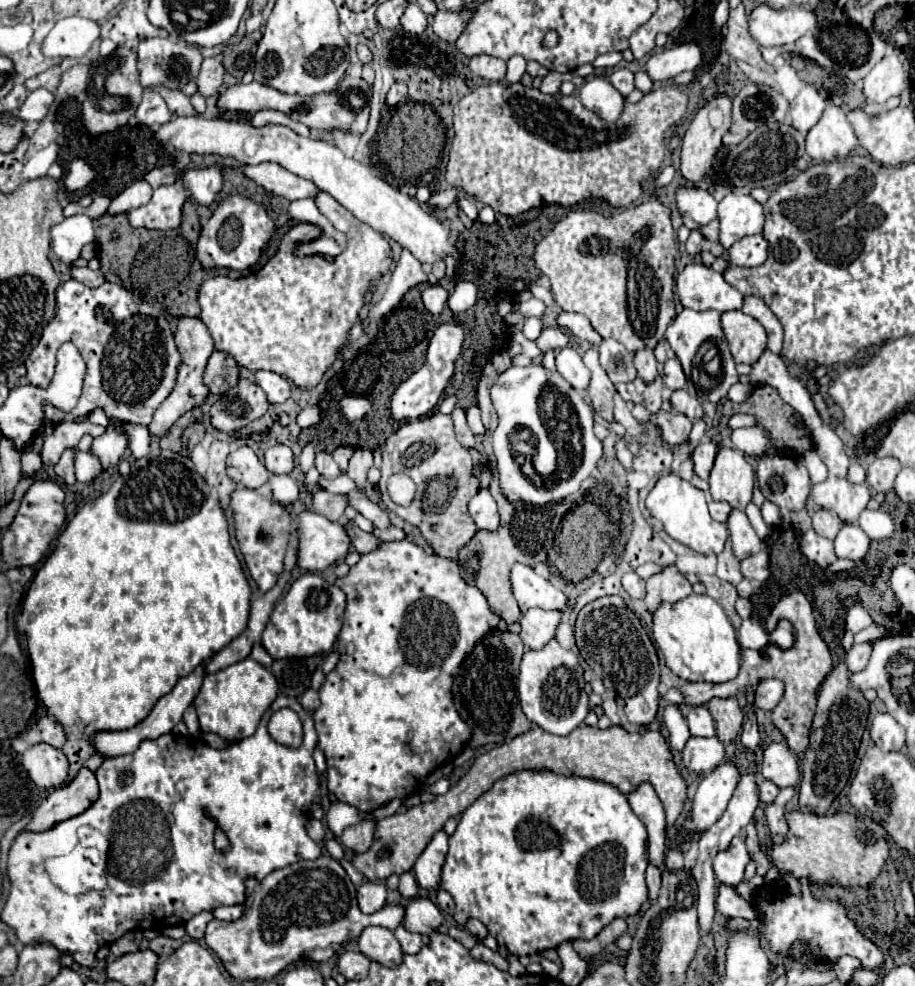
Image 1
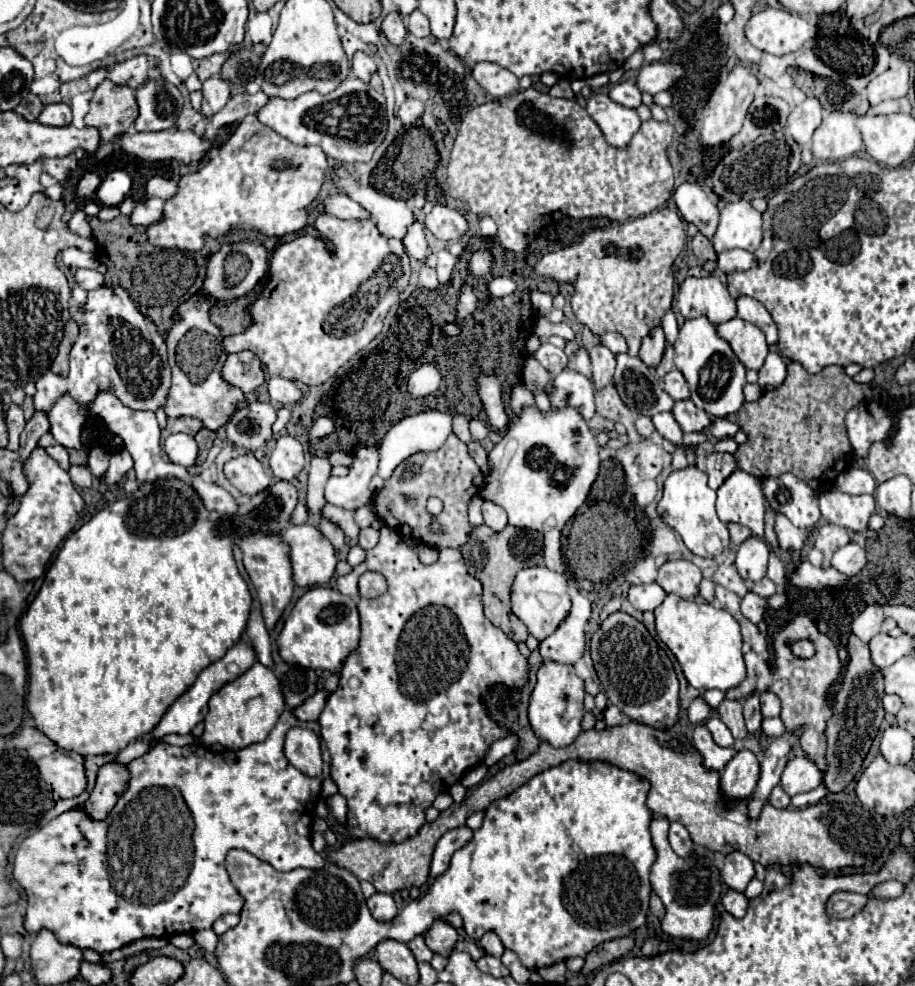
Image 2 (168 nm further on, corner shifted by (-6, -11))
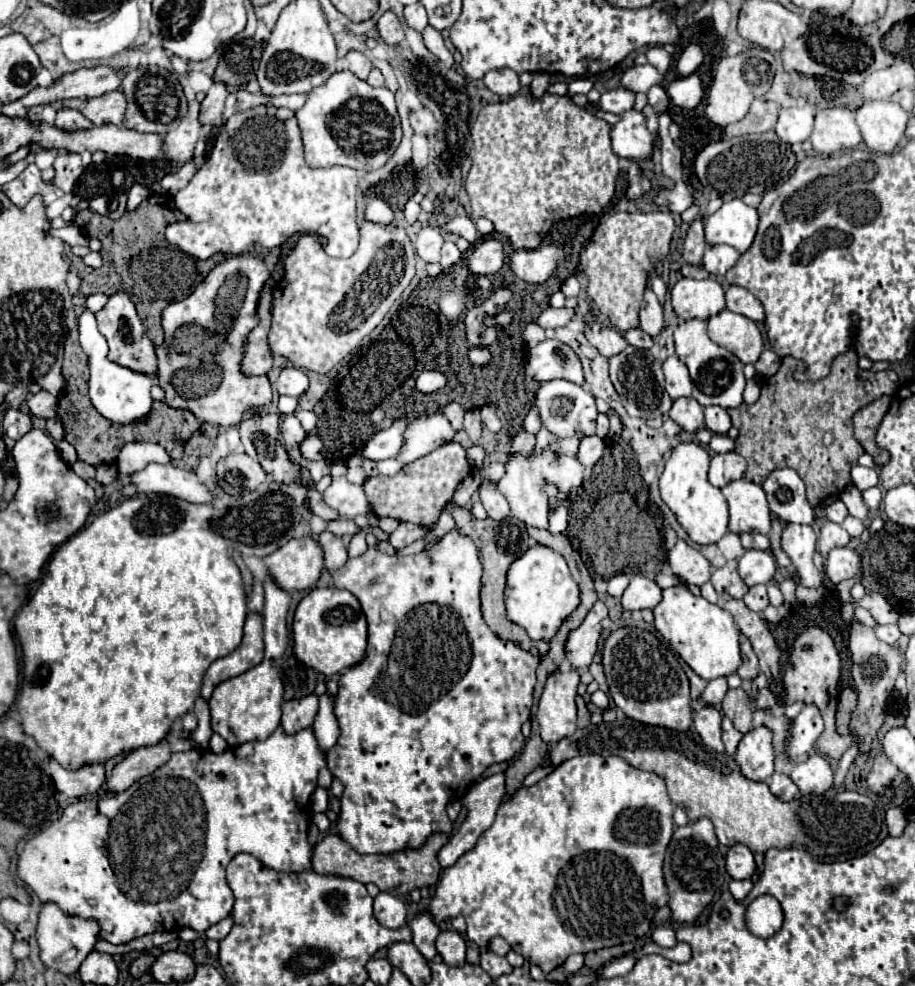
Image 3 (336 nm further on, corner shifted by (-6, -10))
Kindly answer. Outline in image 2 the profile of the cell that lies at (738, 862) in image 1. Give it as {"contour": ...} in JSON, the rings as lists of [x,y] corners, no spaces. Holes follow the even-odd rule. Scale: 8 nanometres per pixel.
{"contour":[[[734,850],[726,856],[722,878],[728,884],[728,888],[744,892],[748,882],[754,878],[754,862],[740,850]]]}

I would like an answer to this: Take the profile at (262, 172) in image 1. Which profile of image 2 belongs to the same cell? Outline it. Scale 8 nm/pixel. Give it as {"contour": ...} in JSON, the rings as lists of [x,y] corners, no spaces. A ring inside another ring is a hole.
{"contour":[[[336,194],[336,196],[326,198],[324,208],[328,214],[334,214],[336,218],[344,218],[344,220],[370,218],[370,212],[366,212],[366,208],[362,208],[358,202],[350,200],[350,196],[344,196],[344,194]]]}

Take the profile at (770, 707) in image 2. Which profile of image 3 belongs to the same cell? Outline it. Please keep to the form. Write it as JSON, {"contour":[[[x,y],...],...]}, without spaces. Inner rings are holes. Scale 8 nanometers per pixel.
{"contour":[[[762,689],[758,693],[758,699],[756,699],[756,707],[758,709],[772,709],[776,705],[776,697],[772,695],[770,689]]]}

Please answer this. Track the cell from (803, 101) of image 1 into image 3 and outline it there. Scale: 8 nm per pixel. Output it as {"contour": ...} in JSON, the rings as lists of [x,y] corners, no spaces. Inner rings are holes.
{"contour":[[[808,105],[804,107],[790,107],[784,109],[778,117],[776,133],[780,139],[786,139],[786,143],[804,143],[810,137],[814,125],[814,113],[808,113]]]}

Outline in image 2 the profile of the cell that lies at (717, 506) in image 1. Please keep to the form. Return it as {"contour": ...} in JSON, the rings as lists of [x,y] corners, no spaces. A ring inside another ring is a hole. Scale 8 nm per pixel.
{"contour":[[[728,524],[728,530],[730,530],[730,538],[732,538],[732,542],[734,542],[736,546],[754,536],[754,534],[750,532],[750,528],[744,528],[744,526],[740,526],[740,524]]]}

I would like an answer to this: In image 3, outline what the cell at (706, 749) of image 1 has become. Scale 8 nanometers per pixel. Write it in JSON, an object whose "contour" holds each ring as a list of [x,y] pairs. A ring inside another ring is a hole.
{"contour":[[[704,707],[698,713],[694,713],[694,731],[702,737],[704,745],[712,751],[724,751],[722,739],[720,739],[720,717],[722,713],[716,707]]]}

